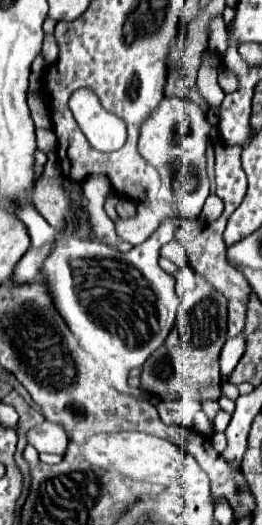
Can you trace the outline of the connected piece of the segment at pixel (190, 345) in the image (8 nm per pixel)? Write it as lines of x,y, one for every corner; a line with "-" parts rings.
197,277
195,291
181,299
173,331
169,333
165,343
143,363
141,389
165,401
193,399
203,403
205,399
219,399
221,379
217,361
225,339
227,339
227,301
209,283

